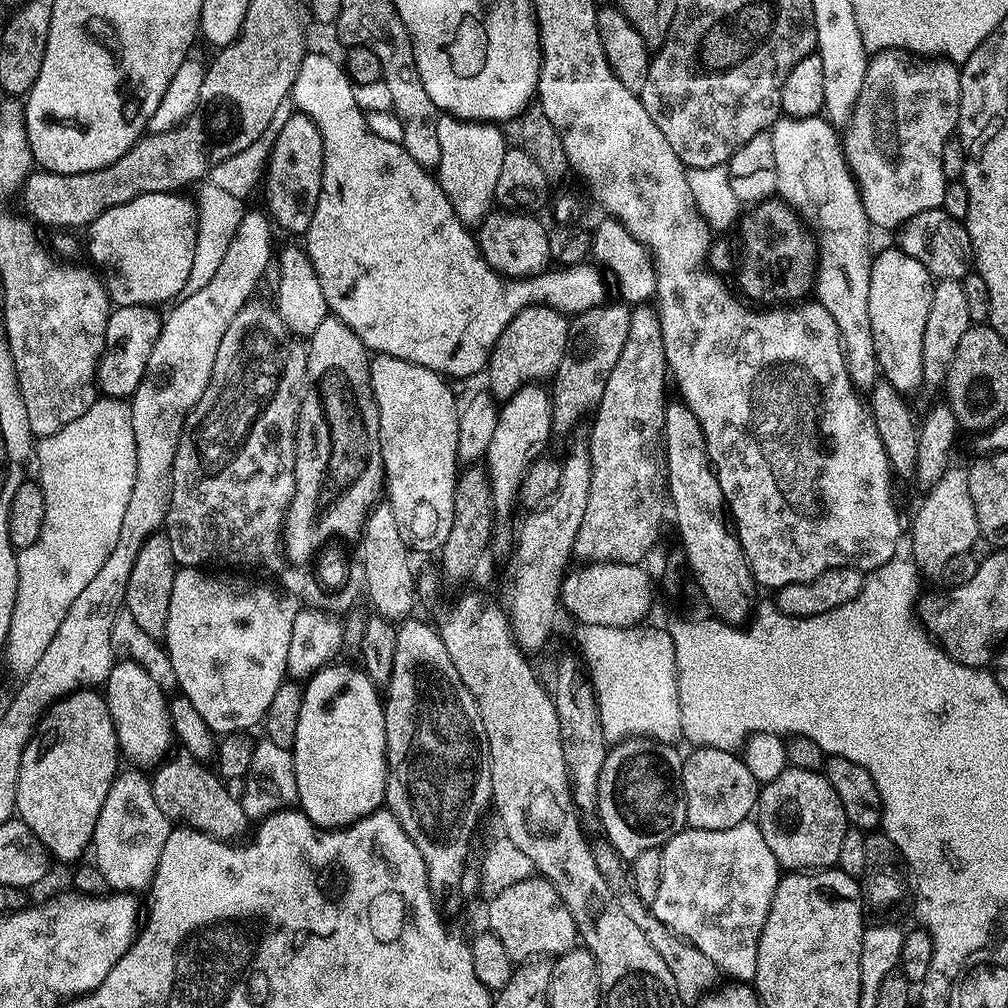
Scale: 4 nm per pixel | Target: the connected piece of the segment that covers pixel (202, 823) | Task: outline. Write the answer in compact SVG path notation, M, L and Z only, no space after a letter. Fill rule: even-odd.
M185 750L178 752L177 756L169 755L159 765L161 768L156 773L151 773L154 802L158 802L158 810L162 810L162 814L166 814L169 820L197 828L215 839L231 841L239 837L236 835L244 827L249 827L250 821L242 810L239 799L228 793L229 785L221 780L205 761L199 760Z

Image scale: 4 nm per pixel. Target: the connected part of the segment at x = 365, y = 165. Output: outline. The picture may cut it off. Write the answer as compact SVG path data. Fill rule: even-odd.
M309 51L305 55L298 78L292 87L291 103L296 103L295 107L306 113L318 126L322 134L322 146L324 147L324 169L322 170L322 190L318 194L318 210L314 210L314 218L310 221L306 233L306 247L308 257L314 266L314 274L318 274L318 282L322 282L322 294L326 294L326 302L331 315L336 316L373 353L382 356L393 356L402 358L406 362L414 362L418 366L426 366L426 370L434 370L438 375L451 378L453 381L460 380L463 376L476 376L485 371L488 366L488 355L492 352L494 342L506 330L506 326L512 321L512 313L530 306L531 304L548 304L552 308L557 308L559 312L565 314L579 314L590 310L596 304L605 303L604 280L605 277L599 271L591 272L588 266L575 268L565 268L552 272L545 271L539 276L529 276L527 278L508 278L495 272L486 262L486 258L480 252L480 246L475 235L470 233L469 225L464 224L454 214L454 206L450 206L450 198L442 190L439 179L429 169L424 168L405 150L403 143L387 140L384 136L379 136L374 129L368 125L368 120L364 117L364 112L360 109L360 104L356 101L357 89L344 71L344 65L339 59L335 60L332 56L323 56L320 52Z

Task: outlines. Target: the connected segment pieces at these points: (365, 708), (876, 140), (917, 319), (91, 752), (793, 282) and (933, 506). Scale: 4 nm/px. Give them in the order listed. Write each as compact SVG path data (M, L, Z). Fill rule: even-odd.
M333 662L325 668L318 669L314 675L308 677L303 685L304 697L302 698L302 714L298 714L298 734L294 738L292 747L292 761L294 762L294 774L296 775L296 799L299 811L310 818L310 822L317 824L319 828L346 828L349 824L366 818L372 812L381 811L386 794L386 782L388 781L388 751L386 750L386 718L384 717L384 705L381 693L372 679L364 673L363 667L352 664L340 664Z
M899 50L878 52L869 59L864 89L852 114L852 123L842 142L844 156L848 159L848 166L852 169L852 175L856 178L857 188L860 189L860 200L864 203L869 225L876 227L877 224L880 228L894 228L894 230L902 229L909 220L914 219L918 214L940 207L942 194L948 185L948 181L945 180L942 172L942 150L947 140L954 136L960 123L960 68L944 60L916 62L920 64L911 64L908 60L911 59Z
M899 246L877 251L870 270L870 326L874 330L874 350L881 377L891 388L910 394L924 379L922 336L926 334L926 318L930 318L930 298L934 278Z
M89 687L61 697L49 704L36 721L34 734L24 747L18 774L15 815L26 826L30 826L32 833L55 857L57 855L62 860L79 861L83 857L80 855L89 851L98 814L102 814L102 802L106 802L106 794L110 794L110 786L118 775L116 763L119 760L122 760L120 743L116 741L116 727L103 695Z
M761 200L739 217L740 280L756 296L773 292L796 302L813 295L818 269L818 241L803 216L787 201ZM748 212L748 213L747 213ZM800 296L800 297L799 297Z
M949 467L938 482L923 493L924 501L912 520L912 552L917 569L933 578L939 577L942 566L946 566L949 558L963 552L972 552L976 540L981 539L978 518L974 510L974 498L970 498L970 482L968 473L962 467Z

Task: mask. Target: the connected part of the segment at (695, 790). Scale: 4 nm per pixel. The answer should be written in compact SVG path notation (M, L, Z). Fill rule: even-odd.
M693 747L691 751L683 757L680 766L688 824L702 830L730 830L730 826L749 819L756 811L761 785L756 783L743 759L736 752L717 748Z

